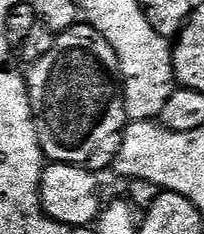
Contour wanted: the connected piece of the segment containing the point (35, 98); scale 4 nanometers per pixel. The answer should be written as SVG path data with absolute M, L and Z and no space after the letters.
M81 21L69 31L60 32L53 40L51 53L28 68L27 86L33 124L46 160L85 167L94 173L112 164L127 126L125 96L121 94L115 49L94 27Z

